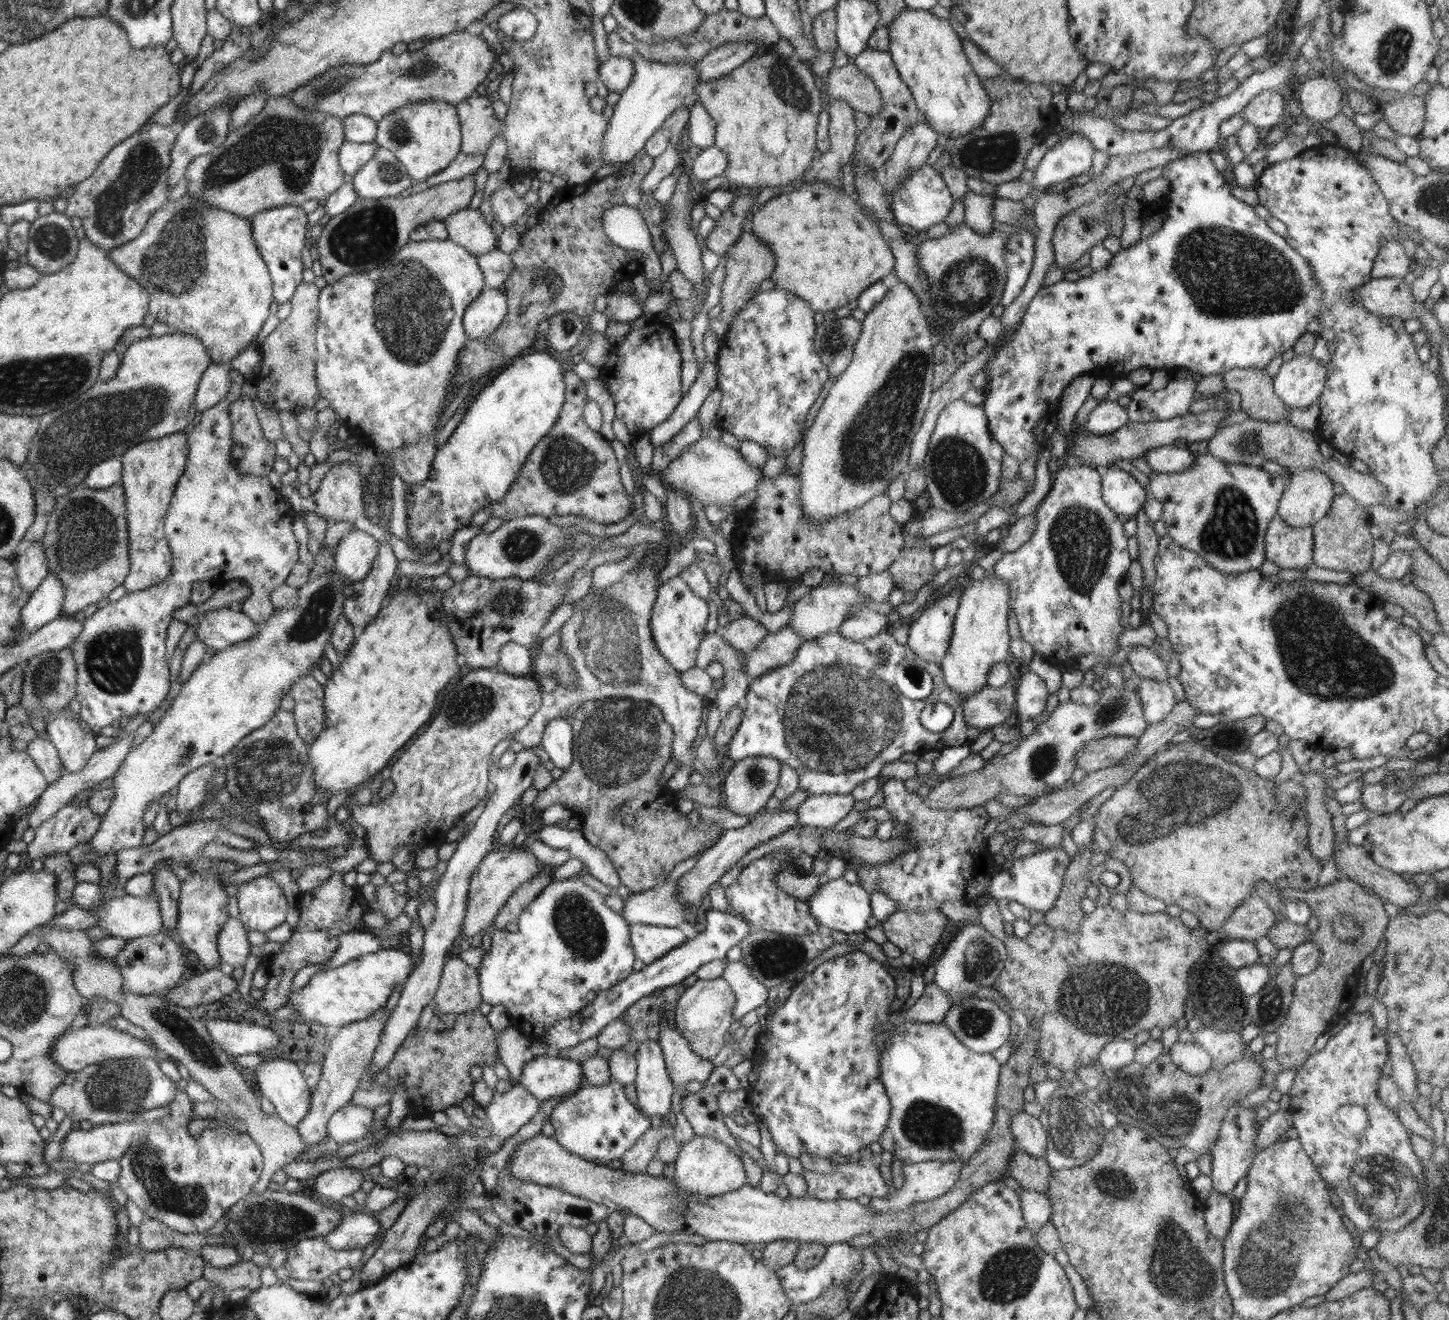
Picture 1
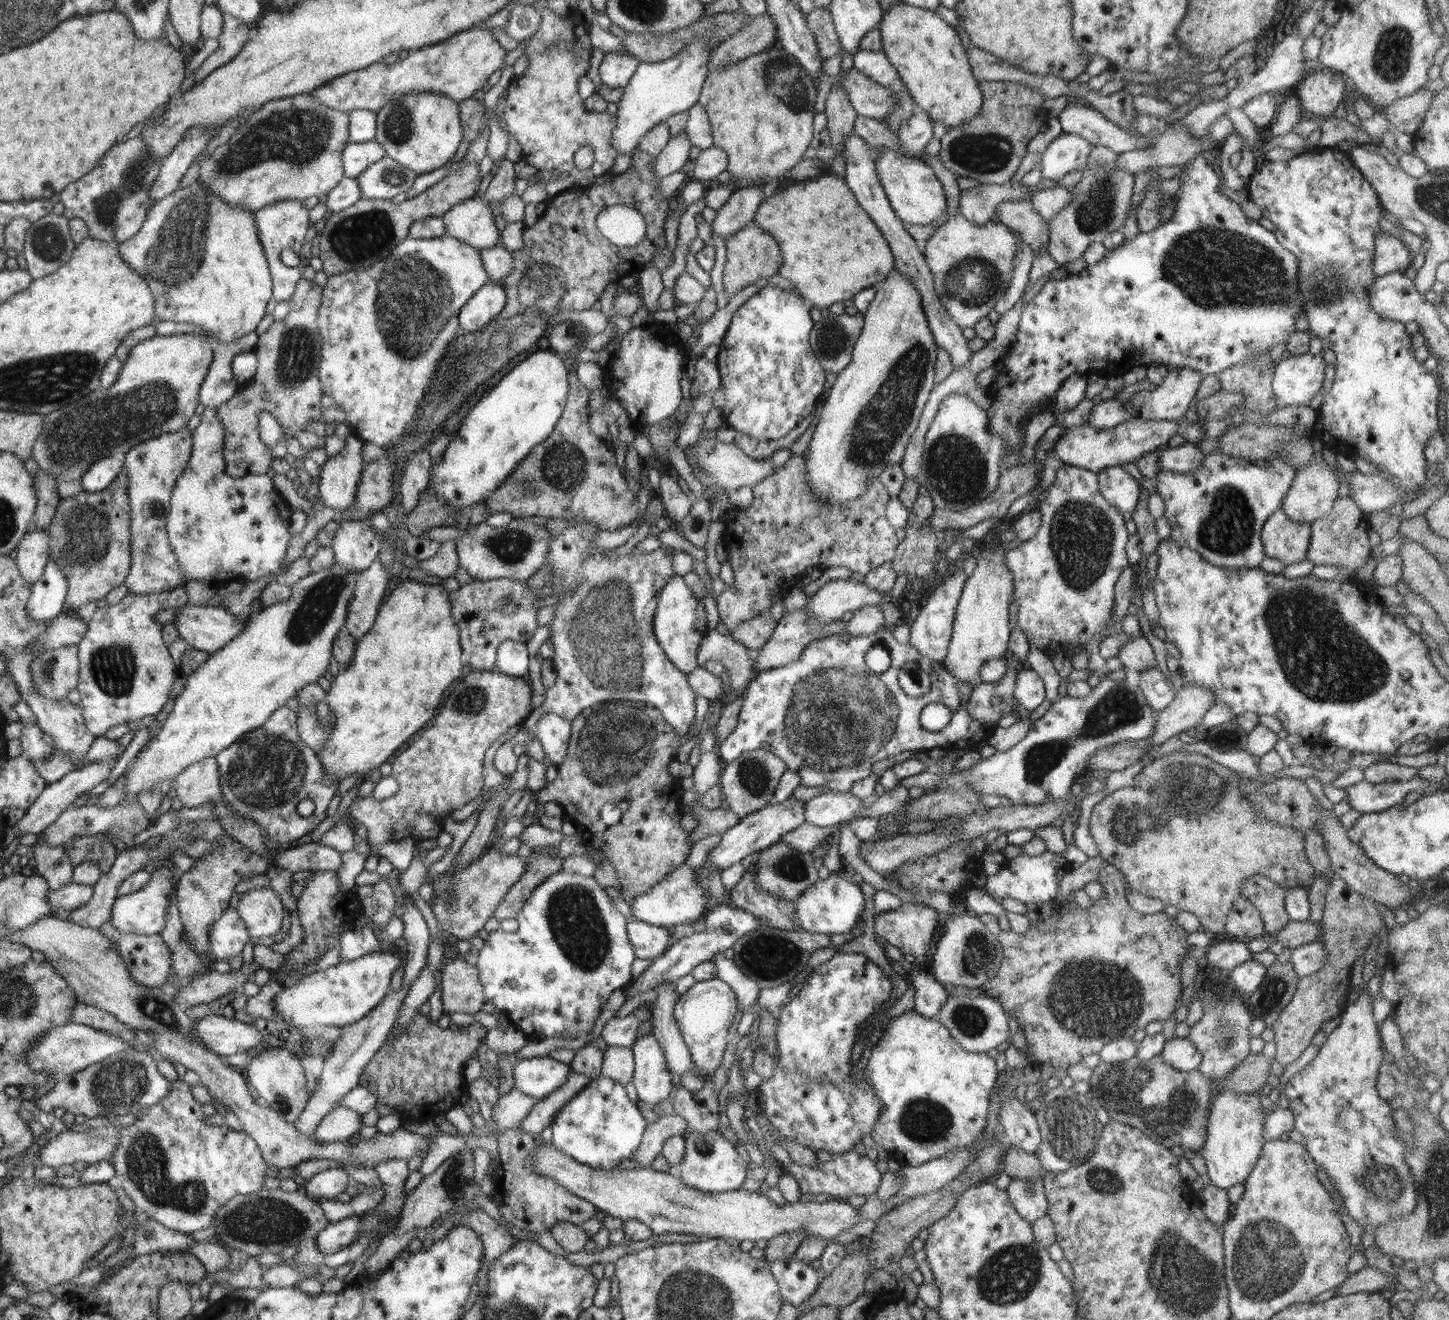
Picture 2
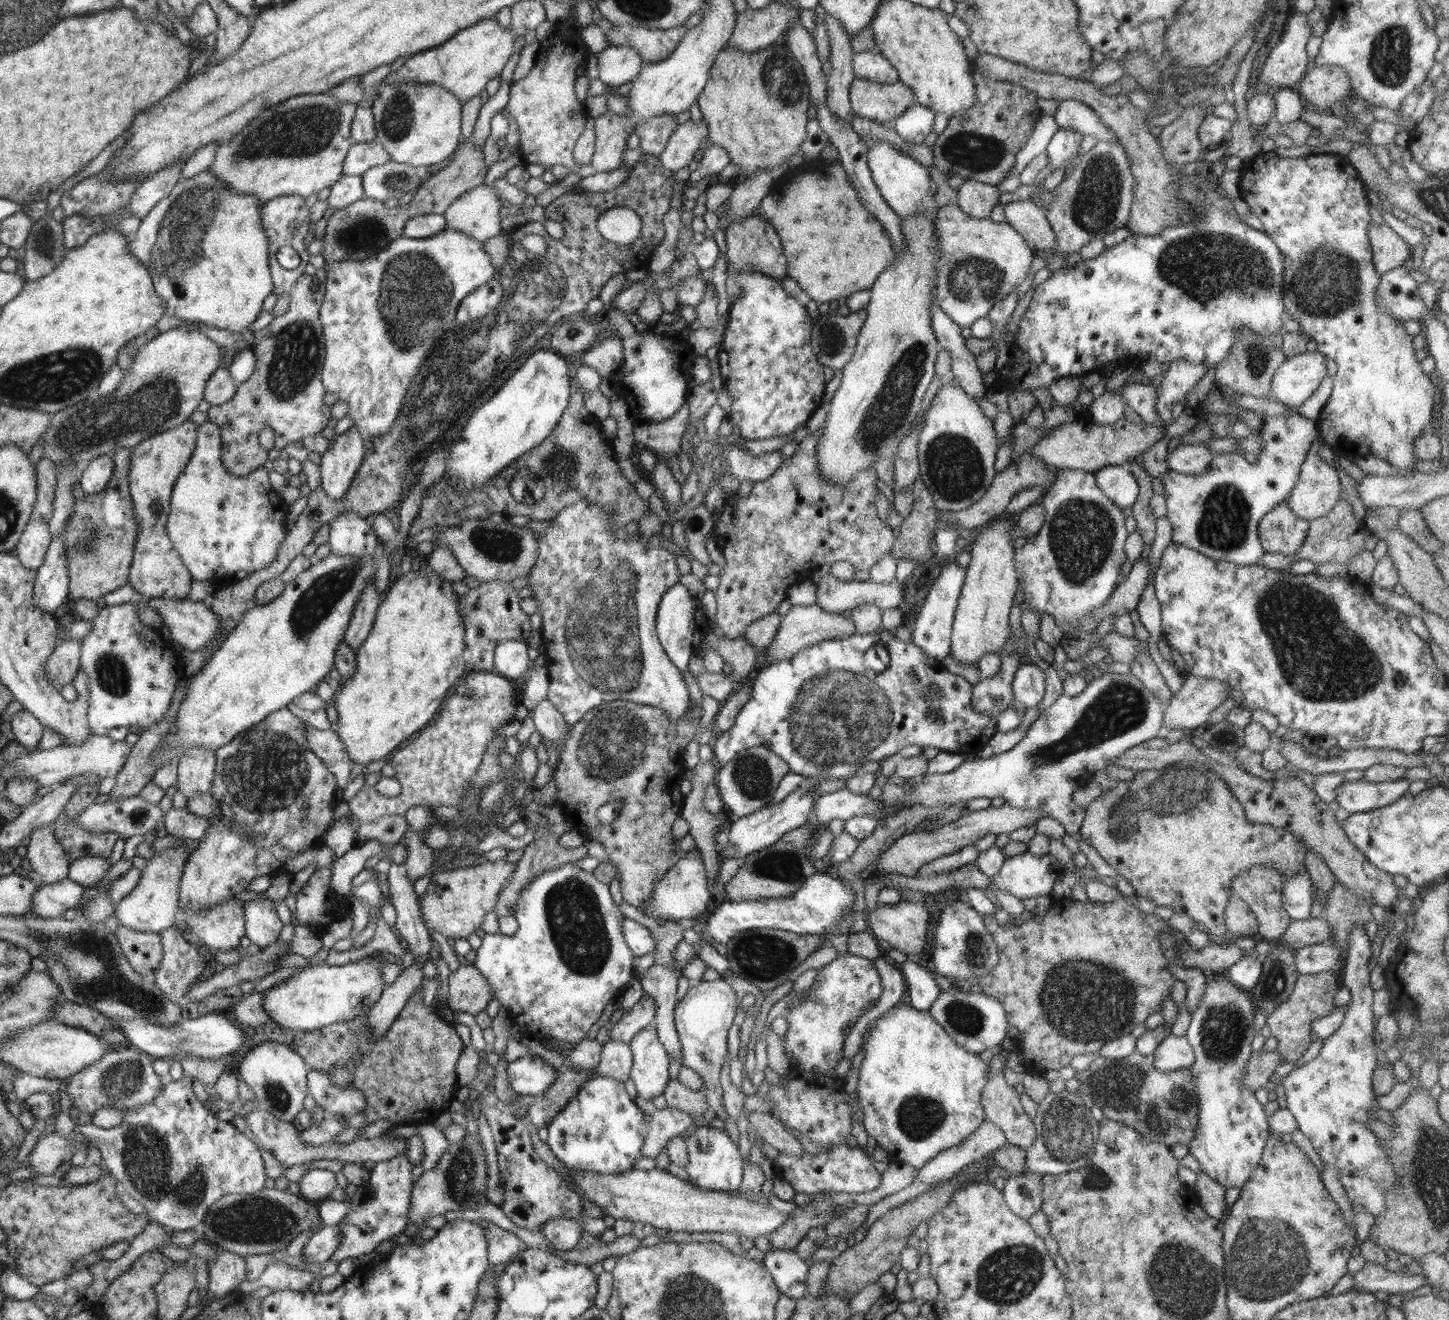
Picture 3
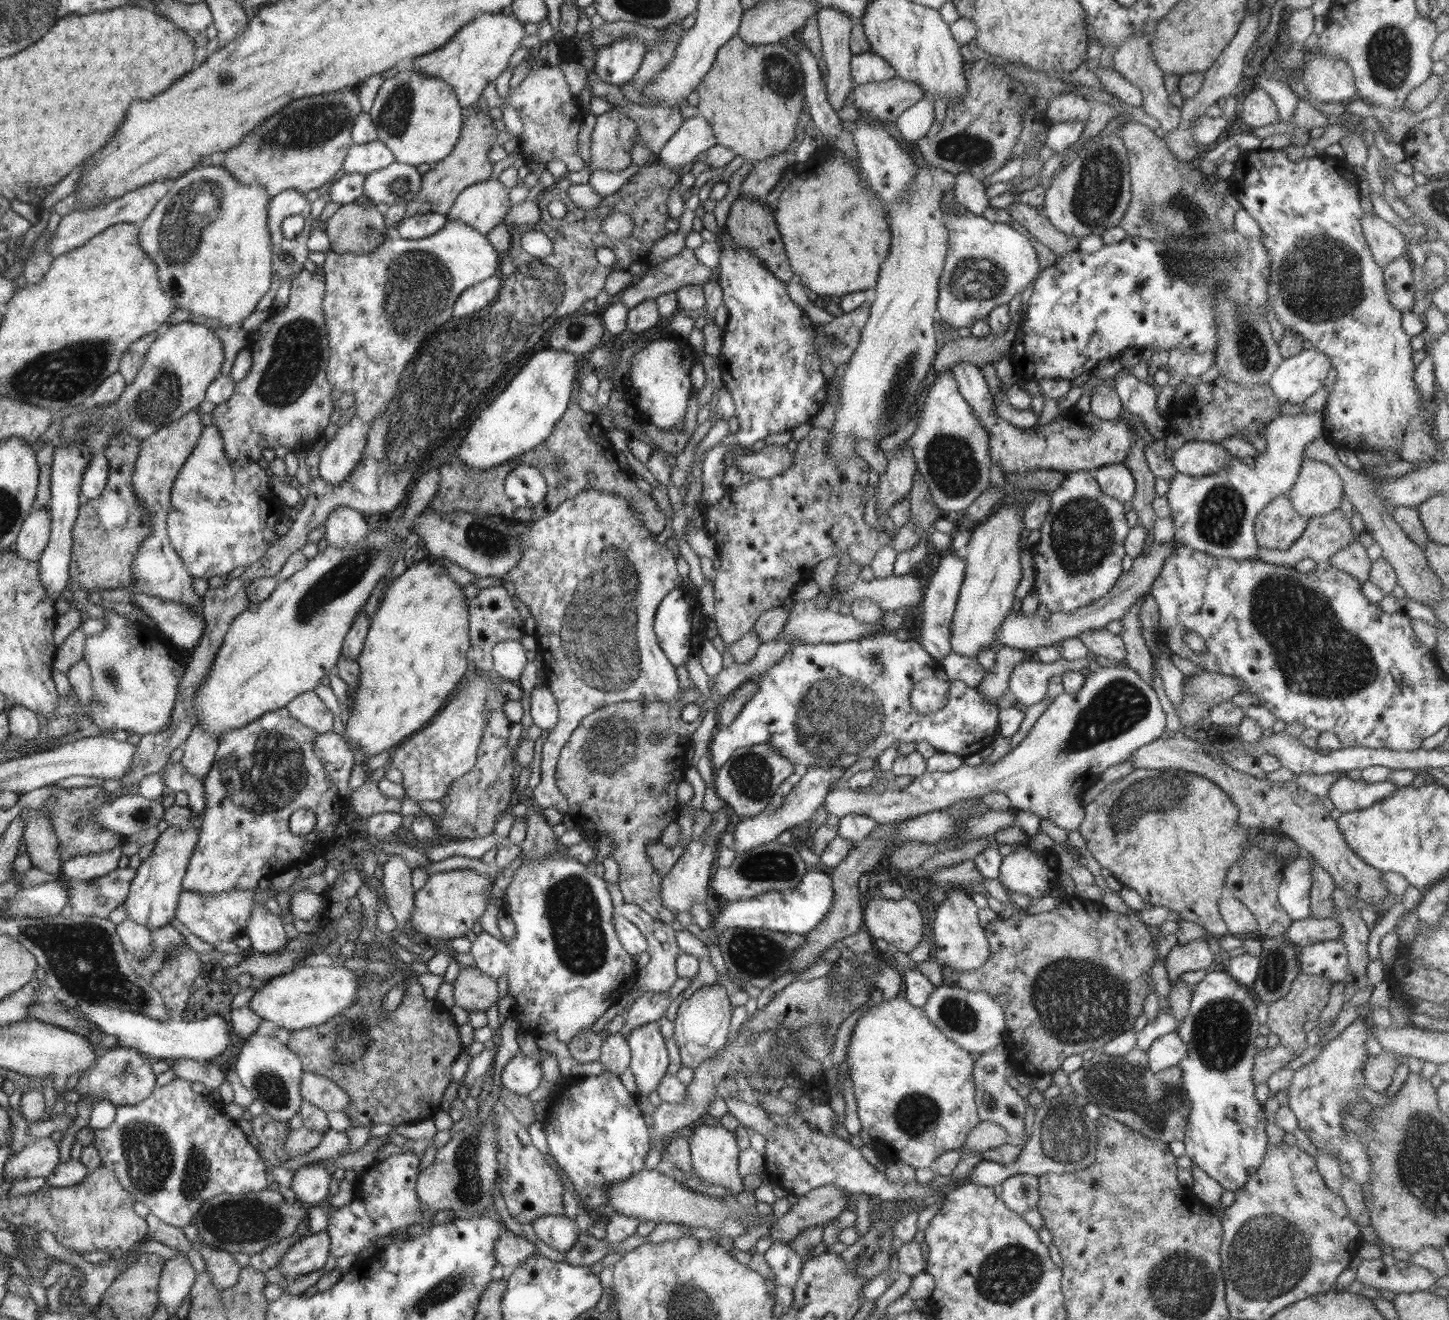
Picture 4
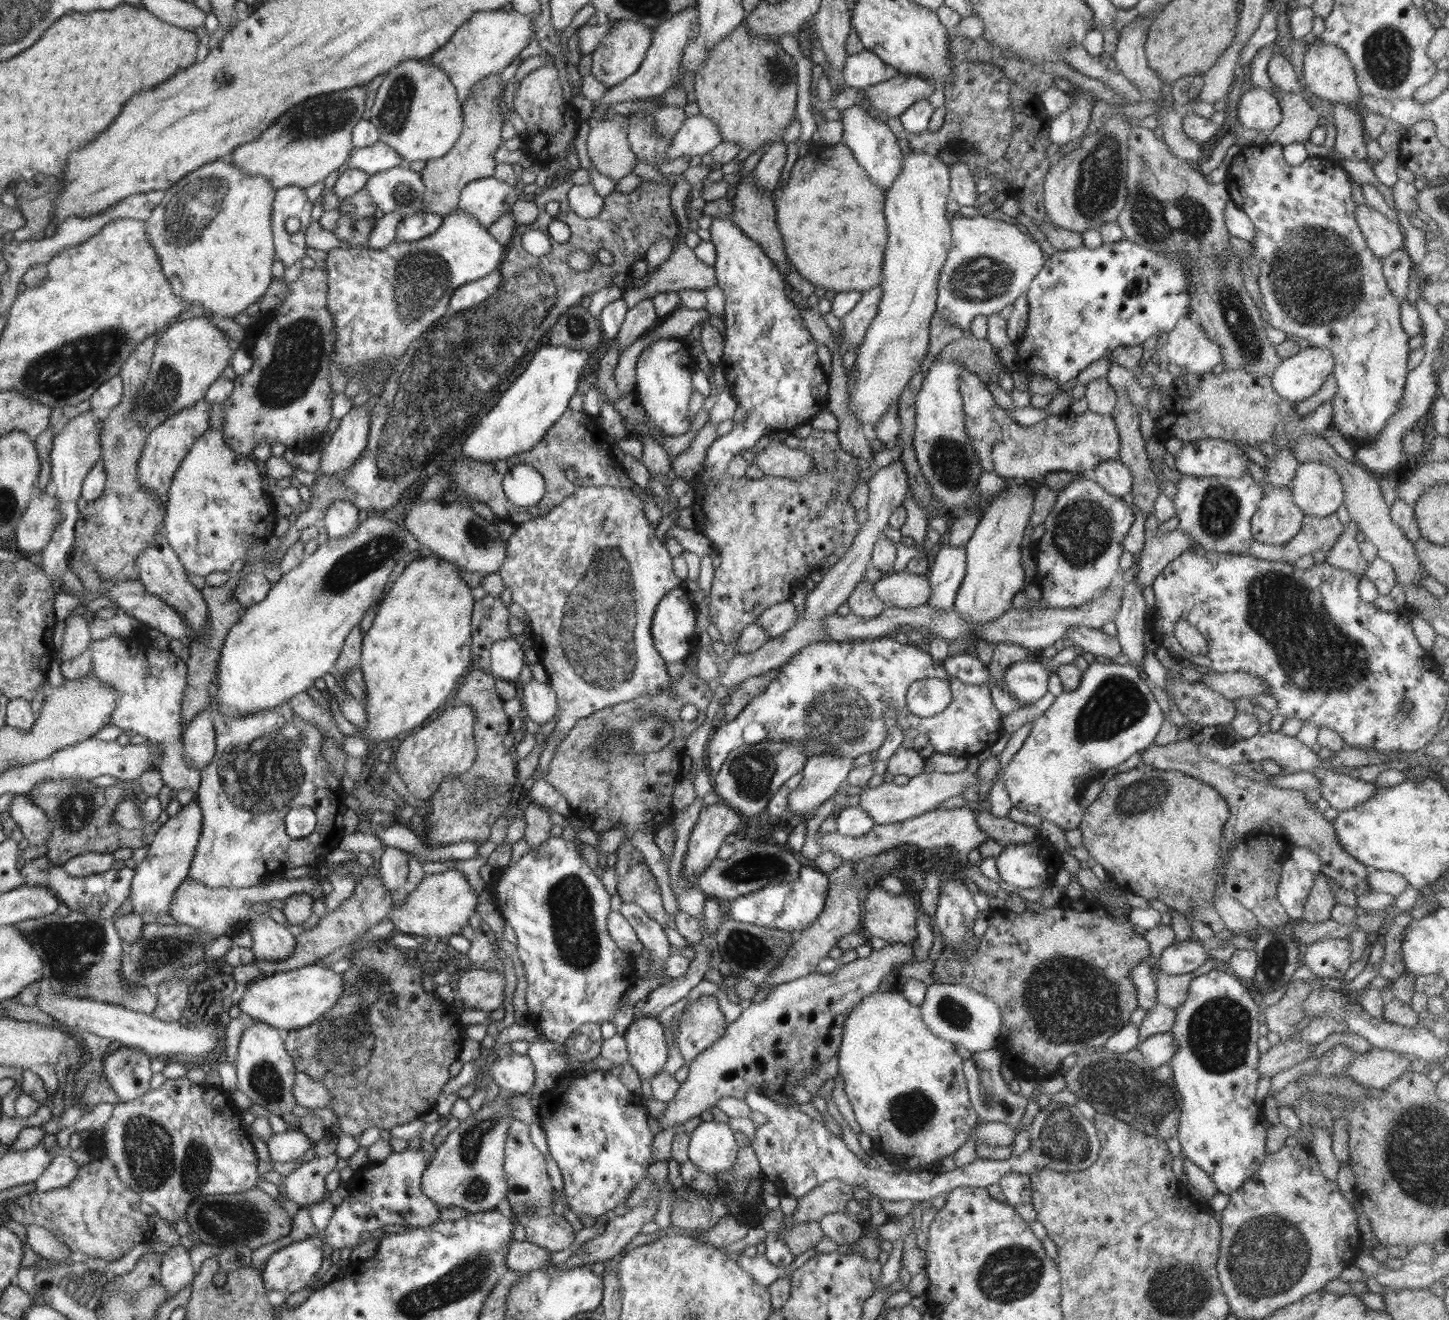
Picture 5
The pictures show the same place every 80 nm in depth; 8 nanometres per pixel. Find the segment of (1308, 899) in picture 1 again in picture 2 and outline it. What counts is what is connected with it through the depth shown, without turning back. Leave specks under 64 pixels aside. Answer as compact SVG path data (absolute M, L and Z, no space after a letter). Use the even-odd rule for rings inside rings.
M1334 878L1325 893L1325 909L1320 924L1323 934L1318 942L1329 952L1327 963L1308 976L1301 976L1292 1000L1271 1024L1276 1043L1275 1059L1284 1067L1296 1062L1310 1046L1314 1035L1320 1031L1322 1022L1340 1016L1348 1005L1346 994L1353 990L1351 968L1354 960L1367 950L1374 933L1382 928L1382 918L1376 902L1350 888L1342 879Z

